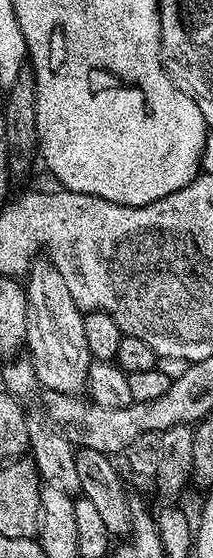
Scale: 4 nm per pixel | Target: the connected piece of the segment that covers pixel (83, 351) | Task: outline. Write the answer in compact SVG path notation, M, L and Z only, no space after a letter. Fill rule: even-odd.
M41 259L32 268L30 266L28 275L28 279L25 279L28 303L25 339L38 384L48 392L76 396L86 388L93 362L84 334L84 314L71 297L58 269L50 265L48 260Z

